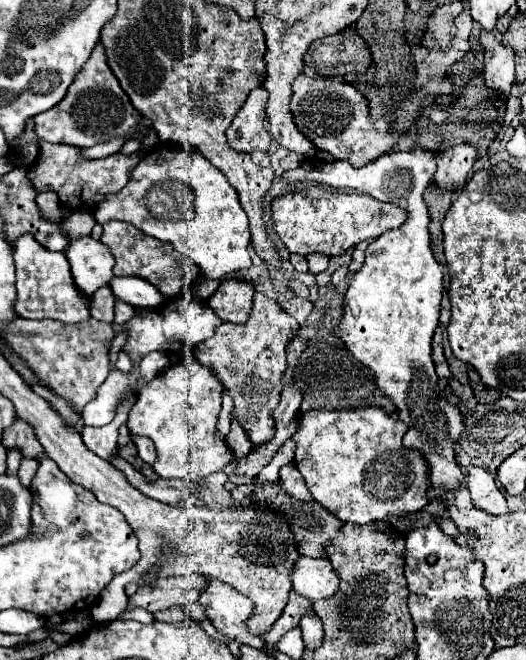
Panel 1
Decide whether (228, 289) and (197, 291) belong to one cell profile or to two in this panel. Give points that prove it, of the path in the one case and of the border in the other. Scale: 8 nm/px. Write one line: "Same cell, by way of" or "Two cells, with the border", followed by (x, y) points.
Two cells, with the border (207, 302), (208, 299), (217, 291), (220, 281)

